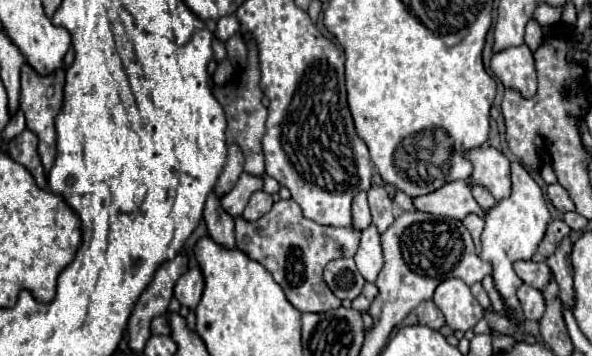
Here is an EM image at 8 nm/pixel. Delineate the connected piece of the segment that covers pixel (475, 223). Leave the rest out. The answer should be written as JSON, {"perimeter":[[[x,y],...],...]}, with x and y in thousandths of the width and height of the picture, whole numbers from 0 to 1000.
{"perimeter":[[[791,604],[780,626],[784,626],[784,638],[797,654],[804,705],[811,705],[811,660],[814,660],[814,643],[818,643],[818,615],[807,610],[807,604]]]}

